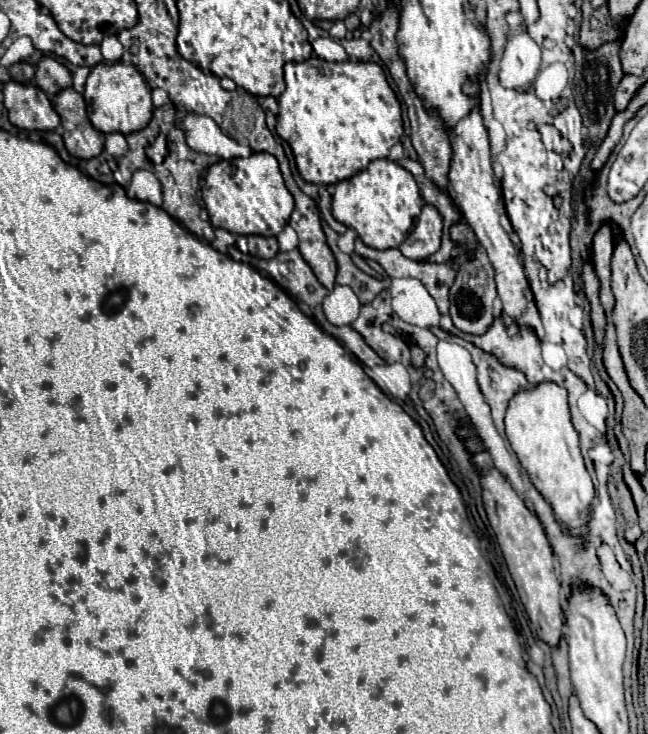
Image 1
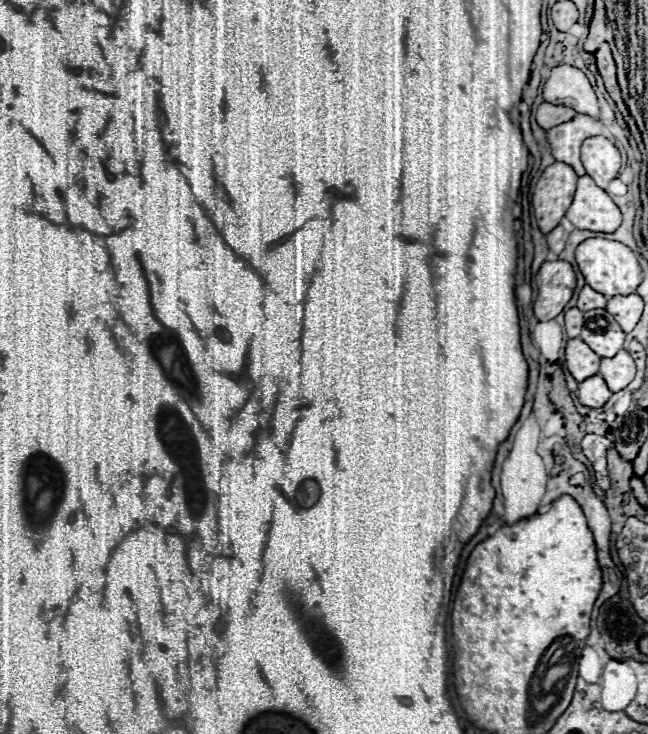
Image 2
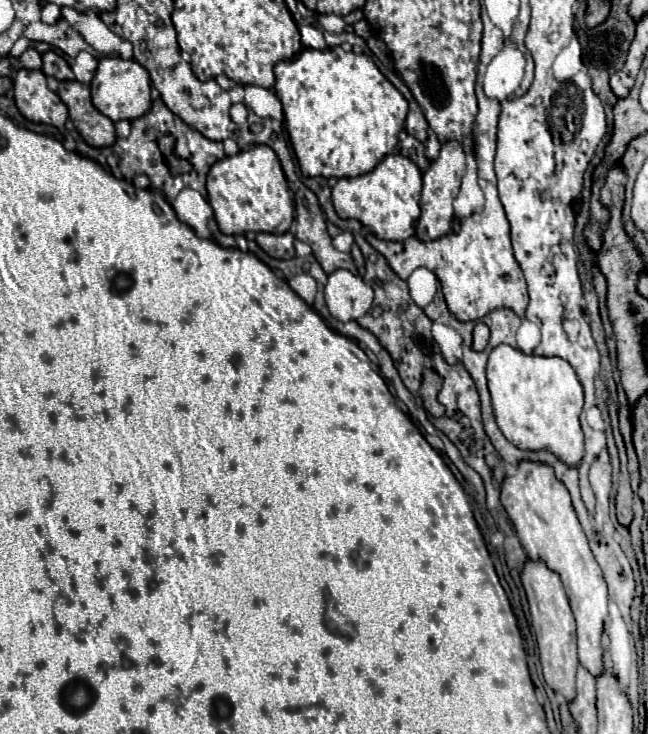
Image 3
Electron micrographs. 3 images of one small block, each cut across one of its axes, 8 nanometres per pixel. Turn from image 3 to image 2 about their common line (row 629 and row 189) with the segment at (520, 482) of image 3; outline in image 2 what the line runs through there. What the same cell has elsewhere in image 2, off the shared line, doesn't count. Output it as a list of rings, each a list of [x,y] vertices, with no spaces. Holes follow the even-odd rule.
[[[580,176],[578,190],[572,206],[566,212],[566,218],[578,230],[614,232],[622,222],[622,212],[590,176]]]

